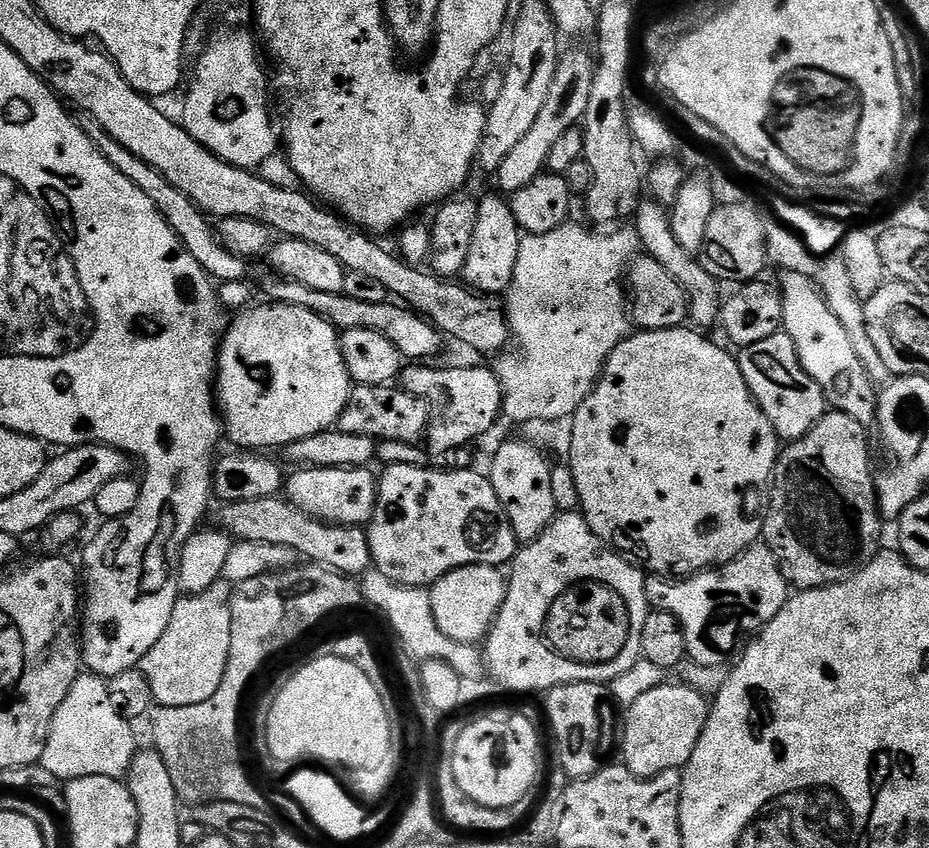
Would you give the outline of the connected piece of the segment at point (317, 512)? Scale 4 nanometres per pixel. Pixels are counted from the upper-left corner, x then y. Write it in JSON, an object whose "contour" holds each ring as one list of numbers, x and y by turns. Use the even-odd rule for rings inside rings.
{"contour":[[371,467,366,468,306,468,299,470,287,477,286,499,289,504,298,510,310,514,315,520,324,520,328,524,350,524,353,526,367,525,374,514,376,505,377,473]]}

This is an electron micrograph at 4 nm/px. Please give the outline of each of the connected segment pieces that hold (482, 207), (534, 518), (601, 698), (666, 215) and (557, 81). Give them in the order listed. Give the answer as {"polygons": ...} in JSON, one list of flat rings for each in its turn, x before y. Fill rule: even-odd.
{"polygons":[[[495,195,479,201,474,238,462,273,463,283,472,291,481,294,507,293,510,282,514,278,514,262,518,262,518,246,522,235,512,213,511,203,503,195]],[[524,438,506,441,492,456,490,479,494,494,498,494,498,502,502,502,502,510,521,545,537,540,558,515,551,481,553,465,547,459,540,448]],[[560,684,546,693,548,700,548,720,556,727,556,736,564,743,564,760,567,771,572,774,581,768,581,773,588,774,601,767,600,756,600,711,604,703,609,703,610,692,603,684]],[[651,198,641,199,636,208,634,227,640,239,641,249,671,274,674,277,674,282,678,282,678,286,682,286,682,290,688,299,689,321,700,330,717,327,722,307,721,281,715,280,702,267,699,259,693,253,682,250,682,246,678,246,678,242,674,242,674,230,672,229,669,209]],[[572,48,560,57,560,64,556,67,554,82,550,82,550,95,538,113,534,126,517,142,506,154,502,166,494,174,494,180,501,193,511,194,528,186,534,178,538,178,548,167,550,149,562,139,571,128,577,127,586,114,586,105,590,103,590,89,594,87,597,57,584,48],[592,55,592,56,591,56]]]}

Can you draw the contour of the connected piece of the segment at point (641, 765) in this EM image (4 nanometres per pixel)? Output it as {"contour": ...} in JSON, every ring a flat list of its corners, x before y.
{"contour":[[665,682,654,690,646,690,638,702,627,705,624,716,624,737,620,740,622,762,634,774,657,776,666,770,683,769,690,762,690,754,694,754,694,746,698,746,698,738,702,738,702,730,708,721,709,701,698,690,683,682]]}

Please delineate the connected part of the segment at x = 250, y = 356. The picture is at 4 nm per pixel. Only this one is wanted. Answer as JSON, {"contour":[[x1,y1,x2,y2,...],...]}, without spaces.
{"contour":[[275,302,257,303,243,310,237,311,231,317,228,331,224,333,224,341,220,343,220,355,216,358,216,379,214,381,214,395,218,405,219,415,222,417,222,428,230,439,236,443,240,450,277,450,283,449,289,444,298,442,302,438,310,438,319,432,329,431,339,421,342,410,350,398,354,381,348,373,344,355,340,349,341,333,327,320,302,306,290,306,289,304,277,304]]}

